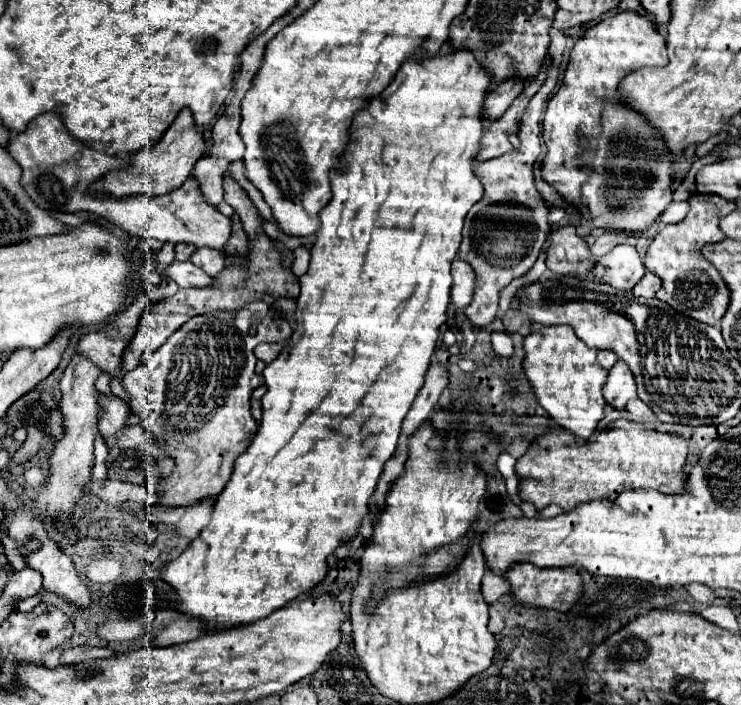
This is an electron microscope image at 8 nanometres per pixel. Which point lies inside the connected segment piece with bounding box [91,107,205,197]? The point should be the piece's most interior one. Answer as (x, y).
(163, 168)

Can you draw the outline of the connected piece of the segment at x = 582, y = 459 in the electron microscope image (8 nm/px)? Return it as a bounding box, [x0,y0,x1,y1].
[515,423,687,511]

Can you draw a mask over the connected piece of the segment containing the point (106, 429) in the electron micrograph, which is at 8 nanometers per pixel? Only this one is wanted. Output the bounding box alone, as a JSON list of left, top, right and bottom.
[99,395,129,443]

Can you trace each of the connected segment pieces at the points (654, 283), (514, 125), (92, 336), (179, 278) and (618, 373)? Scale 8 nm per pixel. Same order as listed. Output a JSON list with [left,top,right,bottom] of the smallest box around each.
[[633,273,661,299],[477,59,551,161],[77,293,151,375],[165,261,211,287],[603,361,637,409]]

